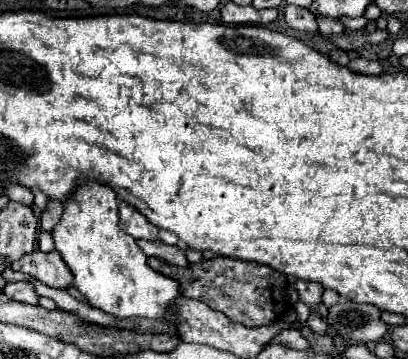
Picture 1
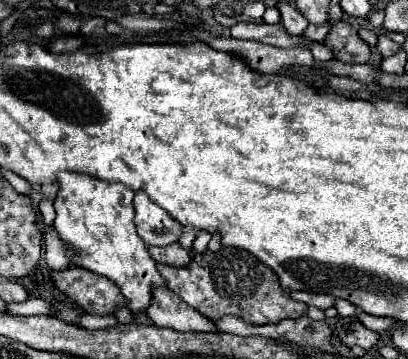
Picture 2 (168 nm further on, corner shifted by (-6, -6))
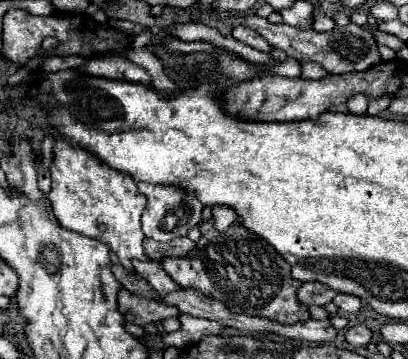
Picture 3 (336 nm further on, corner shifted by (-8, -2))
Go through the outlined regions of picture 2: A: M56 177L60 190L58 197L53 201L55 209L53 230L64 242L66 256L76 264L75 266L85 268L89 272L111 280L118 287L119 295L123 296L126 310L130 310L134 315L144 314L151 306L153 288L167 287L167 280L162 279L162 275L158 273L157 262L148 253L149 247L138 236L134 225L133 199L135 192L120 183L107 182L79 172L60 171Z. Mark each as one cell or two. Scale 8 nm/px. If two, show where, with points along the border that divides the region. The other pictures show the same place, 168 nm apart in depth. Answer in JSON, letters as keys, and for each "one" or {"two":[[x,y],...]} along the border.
{"A":"one"}

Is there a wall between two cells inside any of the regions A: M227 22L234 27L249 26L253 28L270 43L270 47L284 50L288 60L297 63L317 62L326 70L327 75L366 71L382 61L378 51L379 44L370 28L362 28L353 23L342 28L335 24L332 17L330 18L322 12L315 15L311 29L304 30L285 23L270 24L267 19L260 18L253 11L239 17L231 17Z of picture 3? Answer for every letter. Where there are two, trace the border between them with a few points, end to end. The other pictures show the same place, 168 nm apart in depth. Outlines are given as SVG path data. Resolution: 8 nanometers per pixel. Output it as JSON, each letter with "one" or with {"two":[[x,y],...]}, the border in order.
{"A":{"two":[[336,26],[330,31],[319,32],[310,29]]}}

